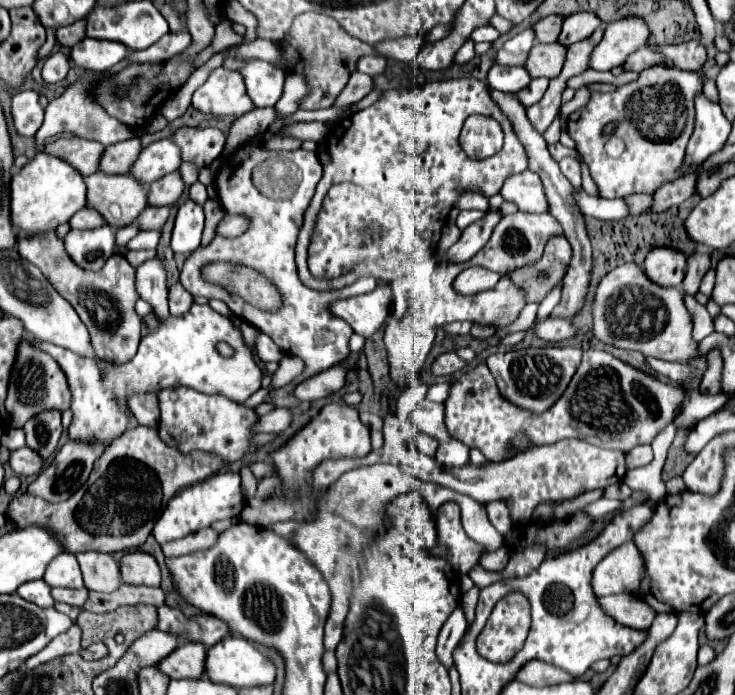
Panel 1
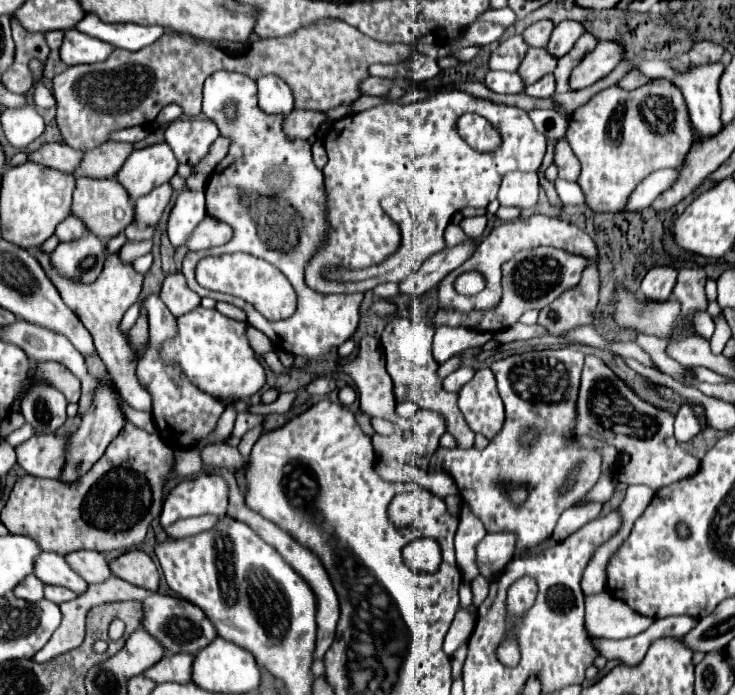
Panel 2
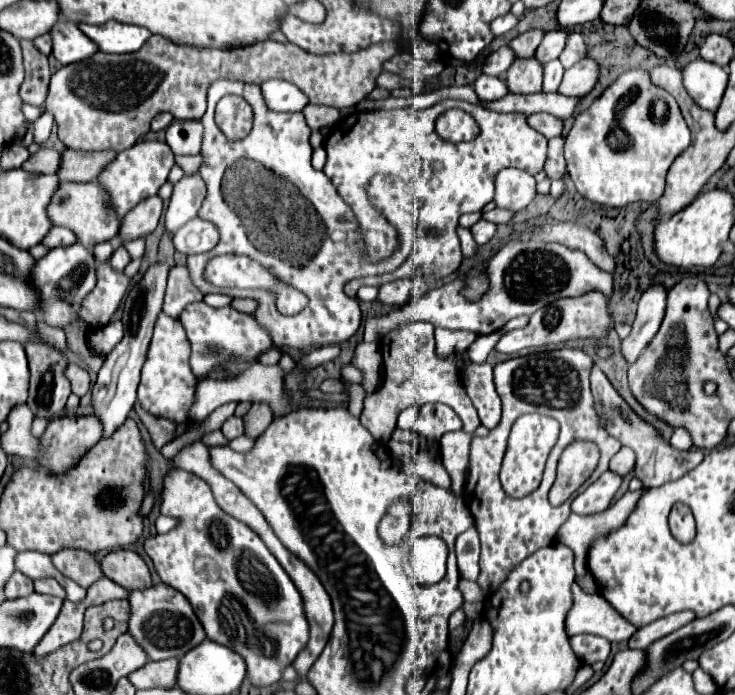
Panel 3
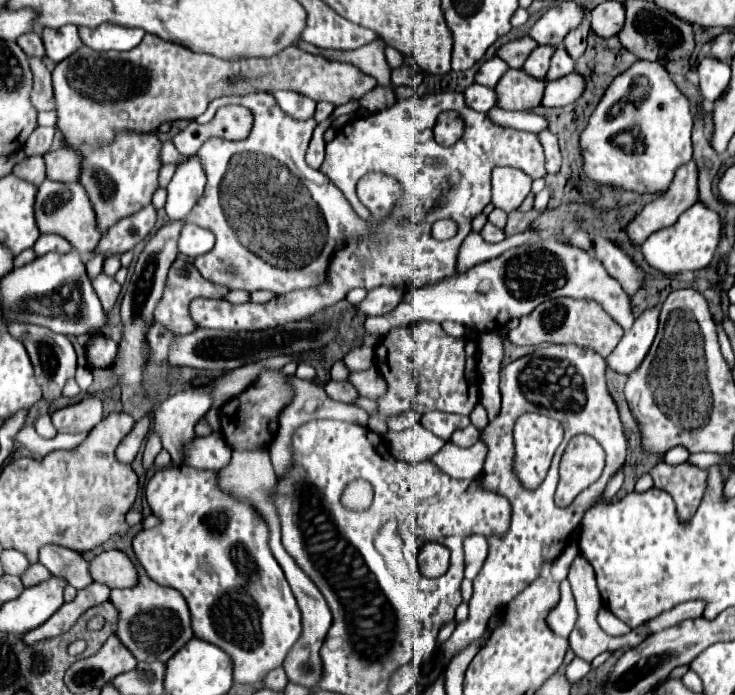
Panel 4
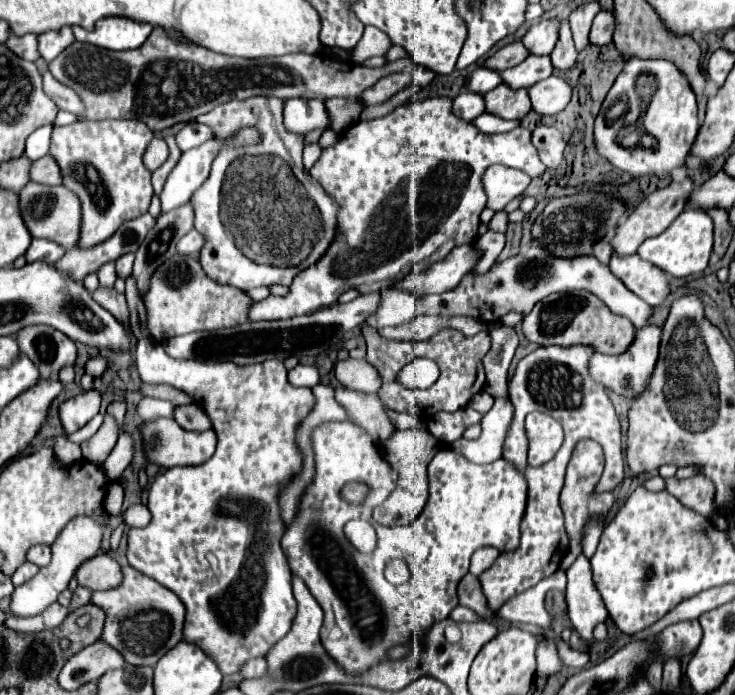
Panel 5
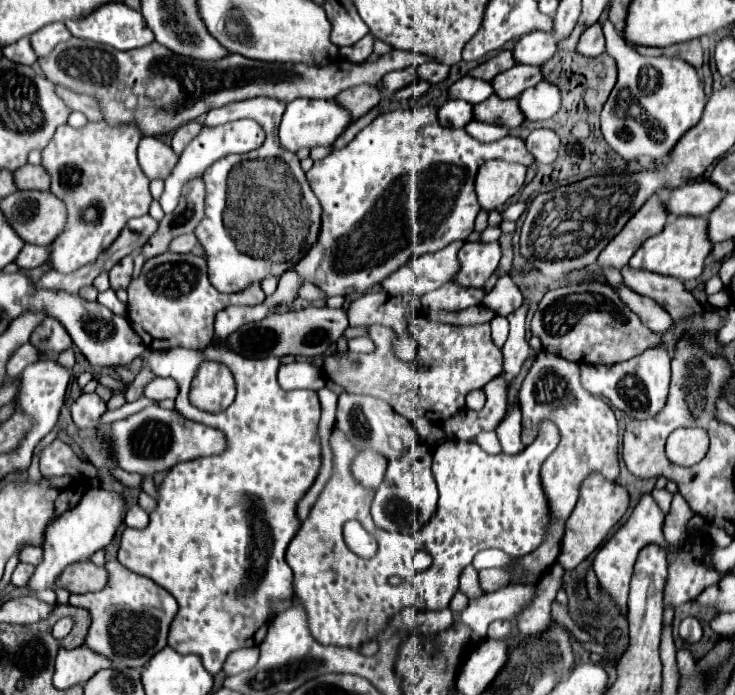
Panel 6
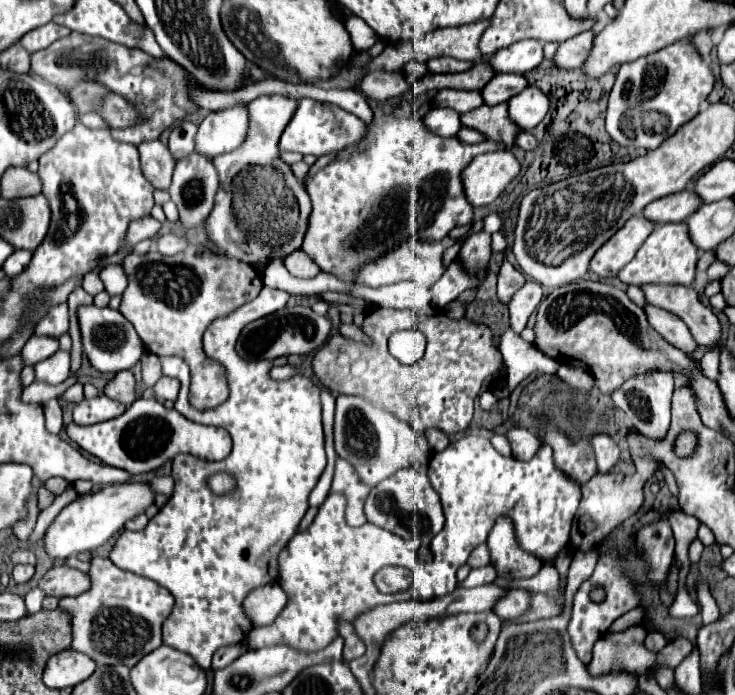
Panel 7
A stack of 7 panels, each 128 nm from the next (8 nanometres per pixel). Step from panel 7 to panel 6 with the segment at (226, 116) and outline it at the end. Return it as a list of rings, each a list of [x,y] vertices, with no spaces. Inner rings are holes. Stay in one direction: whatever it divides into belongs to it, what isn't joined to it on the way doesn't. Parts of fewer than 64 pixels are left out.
[[[234,120],[234,122],[220,124],[220,126],[202,126],[202,132],[186,146],[186,150],[182,152],[172,176],[166,180],[166,190],[160,198],[162,210],[166,214],[170,214],[178,204],[182,184],[186,180],[192,180],[192,176],[202,176],[212,162],[216,162],[218,158],[222,158],[226,154],[240,154],[240,152],[256,150],[262,142],[264,142],[264,130],[254,120]]]

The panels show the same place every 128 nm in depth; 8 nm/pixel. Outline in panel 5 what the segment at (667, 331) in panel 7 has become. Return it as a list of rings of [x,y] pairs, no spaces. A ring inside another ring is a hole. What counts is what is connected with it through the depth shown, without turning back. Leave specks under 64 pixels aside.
[[[532,246],[526,254],[518,254],[500,264],[494,264],[490,272],[484,276],[466,274],[462,282],[444,294],[424,296],[424,314],[442,314],[442,316],[472,316],[482,322],[496,322],[506,312],[522,312],[528,314],[534,304],[554,292],[562,292],[568,288],[584,288],[596,292],[608,308],[620,316],[628,316],[636,328],[644,328],[652,316],[652,306],[632,294],[604,264],[600,264],[594,256],[580,256],[576,260],[556,260],[548,256],[544,248]]]

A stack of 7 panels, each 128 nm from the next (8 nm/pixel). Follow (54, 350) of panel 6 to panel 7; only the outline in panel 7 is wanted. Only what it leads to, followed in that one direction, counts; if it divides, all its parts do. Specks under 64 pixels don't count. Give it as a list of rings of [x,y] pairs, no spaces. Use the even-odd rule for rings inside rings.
[[[56,304],[52,306],[46,316],[36,324],[34,334],[38,336],[54,336],[60,338],[68,330],[68,304]]]

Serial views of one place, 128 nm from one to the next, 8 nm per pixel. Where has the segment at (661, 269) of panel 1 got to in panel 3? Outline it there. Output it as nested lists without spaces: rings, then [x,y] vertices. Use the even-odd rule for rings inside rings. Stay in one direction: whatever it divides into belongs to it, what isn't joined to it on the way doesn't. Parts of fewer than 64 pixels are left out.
[[[656,284],[644,292],[644,298],[640,298],[636,320],[632,324],[632,332],[628,338],[622,340],[622,356],[628,364],[636,362],[636,358],[642,354],[642,350],[648,346],[648,342],[656,336],[660,322],[664,318],[666,308],[666,290],[664,286]]]

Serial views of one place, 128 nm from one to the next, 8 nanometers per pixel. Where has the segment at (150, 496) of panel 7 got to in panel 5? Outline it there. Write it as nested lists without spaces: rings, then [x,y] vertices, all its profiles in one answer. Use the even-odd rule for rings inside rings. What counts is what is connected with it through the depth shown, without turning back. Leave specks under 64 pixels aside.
[[[76,516],[74,520],[70,520],[64,526],[64,530],[58,534],[54,544],[50,546],[52,548],[52,562],[48,566],[42,566],[32,580],[28,580],[26,584],[22,584],[14,590],[14,594],[12,594],[12,614],[14,616],[34,616],[34,614],[42,612],[48,604],[56,602],[58,594],[68,588],[68,582],[72,580],[76,568],[84,560],[98,554],[98,550],[102,546],[104,530],[106,530],[106,526],[100,524],[98,520],[90,518],[90,516]]]

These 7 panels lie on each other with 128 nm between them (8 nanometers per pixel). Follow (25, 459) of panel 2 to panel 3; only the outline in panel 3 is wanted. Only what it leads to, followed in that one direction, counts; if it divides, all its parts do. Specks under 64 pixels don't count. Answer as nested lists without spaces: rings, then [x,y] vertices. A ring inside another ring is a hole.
[[[62,416],[50,420],[42,444],[42,468],[48,472],[66,472],[102,438],[102,422],[98,416]]]

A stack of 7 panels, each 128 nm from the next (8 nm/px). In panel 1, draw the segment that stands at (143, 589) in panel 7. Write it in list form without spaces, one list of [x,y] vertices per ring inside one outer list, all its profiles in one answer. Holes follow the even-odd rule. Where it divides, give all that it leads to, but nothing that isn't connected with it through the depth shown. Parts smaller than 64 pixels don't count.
[[[166,604],[158,606],[158,626],[156,628],[162,632],[170,632],[188,642],[200,642],[206,648],[230,636],[228,628],[218,618],[208,616],[208,614],[196,614],[192,618],[186,618],[182,610],[170,608]]]

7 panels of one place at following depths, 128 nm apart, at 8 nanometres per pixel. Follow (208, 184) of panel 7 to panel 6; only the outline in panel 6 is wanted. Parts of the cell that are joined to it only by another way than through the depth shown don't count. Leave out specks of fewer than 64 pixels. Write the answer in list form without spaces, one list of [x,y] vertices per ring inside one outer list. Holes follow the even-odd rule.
[[[202,176],[188,180],[182,186],[182,194],[180,194],[180,202],[178,202],[176,210],[172,214],[164,216],[164,220],[160,222],[154,236],[142,248],[144,256],[152,258],[158,254],[164,254],[168,250],[168,244],[172,242],[172,238],[194,232],[194,228],[204,218],[204,198],[206,198],[206,190],[204,190]]]

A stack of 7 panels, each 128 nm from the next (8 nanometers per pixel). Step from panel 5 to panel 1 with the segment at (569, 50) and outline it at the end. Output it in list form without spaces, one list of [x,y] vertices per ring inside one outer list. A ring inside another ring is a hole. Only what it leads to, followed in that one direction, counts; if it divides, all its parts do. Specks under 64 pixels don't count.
[[[536,78],[536,80],[532,80],[532,82],[518,94],[518,100],[528,108],[528,106],[536,104],[536,102],[544,96],[546,88],[548,88],[548,78]]]

